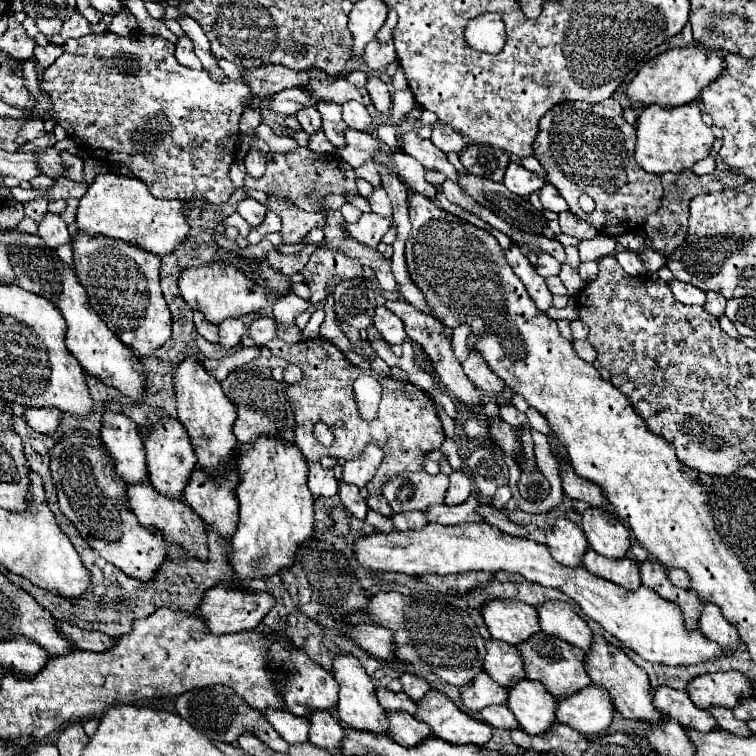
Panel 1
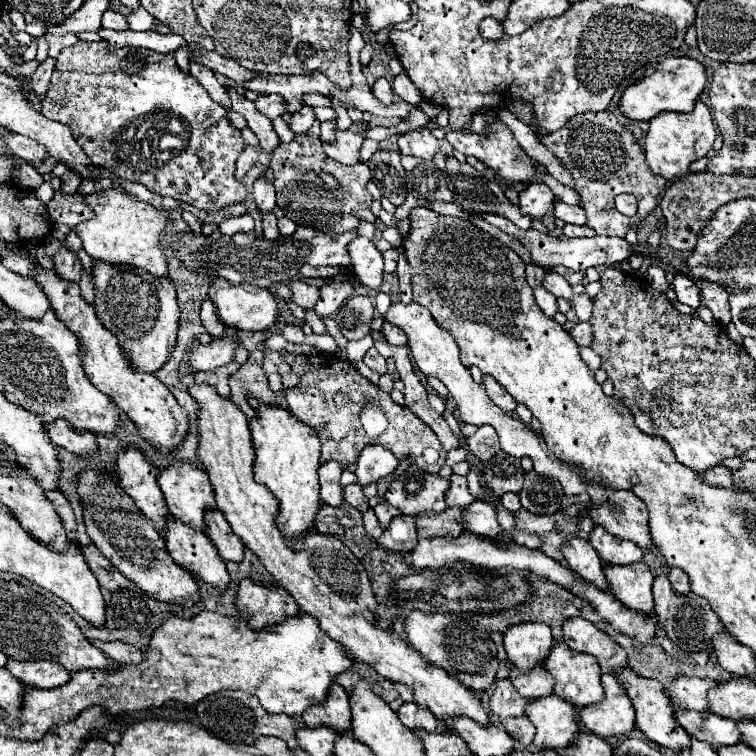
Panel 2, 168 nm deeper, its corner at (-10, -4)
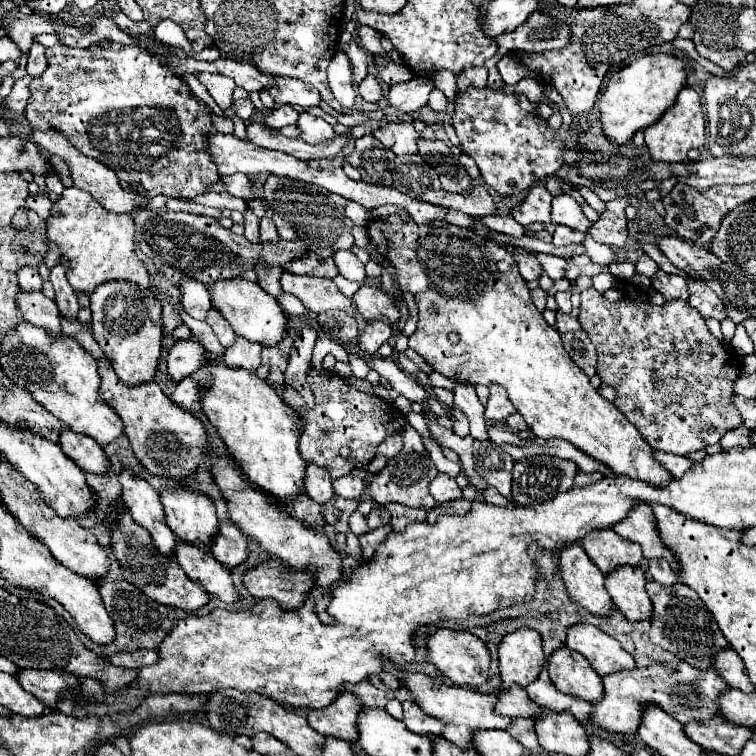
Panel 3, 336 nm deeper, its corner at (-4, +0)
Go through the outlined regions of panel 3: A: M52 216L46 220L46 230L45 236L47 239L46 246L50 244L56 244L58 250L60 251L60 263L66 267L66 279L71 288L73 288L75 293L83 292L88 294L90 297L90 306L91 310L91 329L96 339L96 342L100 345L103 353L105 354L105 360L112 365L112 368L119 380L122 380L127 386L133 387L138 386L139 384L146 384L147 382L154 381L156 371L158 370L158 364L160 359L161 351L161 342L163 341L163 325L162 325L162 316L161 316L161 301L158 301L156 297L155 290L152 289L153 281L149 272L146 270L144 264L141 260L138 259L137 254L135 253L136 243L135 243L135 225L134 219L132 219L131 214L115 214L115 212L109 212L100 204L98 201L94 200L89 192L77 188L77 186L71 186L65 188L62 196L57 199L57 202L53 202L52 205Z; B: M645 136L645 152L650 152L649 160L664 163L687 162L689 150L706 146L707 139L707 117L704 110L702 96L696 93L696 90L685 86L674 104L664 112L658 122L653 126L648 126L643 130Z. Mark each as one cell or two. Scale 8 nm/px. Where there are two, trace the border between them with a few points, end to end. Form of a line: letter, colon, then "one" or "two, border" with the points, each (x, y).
A: two, border (151, 288), (140, 289), (125, 280), (111, 280), (98, 285), (88, 294)
B: one

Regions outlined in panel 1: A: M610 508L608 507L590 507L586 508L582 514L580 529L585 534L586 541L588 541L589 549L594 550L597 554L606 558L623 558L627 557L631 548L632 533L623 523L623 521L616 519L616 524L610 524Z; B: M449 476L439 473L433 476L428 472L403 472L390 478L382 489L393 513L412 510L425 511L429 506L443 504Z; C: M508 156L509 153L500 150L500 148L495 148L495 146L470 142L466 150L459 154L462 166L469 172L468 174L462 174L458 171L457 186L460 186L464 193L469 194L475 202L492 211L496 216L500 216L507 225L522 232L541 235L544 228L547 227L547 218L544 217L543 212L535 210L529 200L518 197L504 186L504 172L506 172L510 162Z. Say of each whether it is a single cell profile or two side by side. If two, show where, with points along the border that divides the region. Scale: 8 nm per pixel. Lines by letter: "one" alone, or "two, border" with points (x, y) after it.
A: one
B: one
C: two, border (469, 170), (476, 175), (488, 177), (502, 183)

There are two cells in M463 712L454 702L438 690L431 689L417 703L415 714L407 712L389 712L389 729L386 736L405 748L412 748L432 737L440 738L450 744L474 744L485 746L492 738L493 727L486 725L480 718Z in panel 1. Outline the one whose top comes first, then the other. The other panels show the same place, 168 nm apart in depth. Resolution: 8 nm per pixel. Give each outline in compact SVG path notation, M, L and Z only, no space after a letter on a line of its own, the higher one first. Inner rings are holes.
M431 689L417 703L413 715L428 724L435 737L450 744L474 744L484 747L492 738L493 727L466 713L443 693Z
M389 712L389 729L386 736L405 748L412 748L435 737L432 728L407 712Z

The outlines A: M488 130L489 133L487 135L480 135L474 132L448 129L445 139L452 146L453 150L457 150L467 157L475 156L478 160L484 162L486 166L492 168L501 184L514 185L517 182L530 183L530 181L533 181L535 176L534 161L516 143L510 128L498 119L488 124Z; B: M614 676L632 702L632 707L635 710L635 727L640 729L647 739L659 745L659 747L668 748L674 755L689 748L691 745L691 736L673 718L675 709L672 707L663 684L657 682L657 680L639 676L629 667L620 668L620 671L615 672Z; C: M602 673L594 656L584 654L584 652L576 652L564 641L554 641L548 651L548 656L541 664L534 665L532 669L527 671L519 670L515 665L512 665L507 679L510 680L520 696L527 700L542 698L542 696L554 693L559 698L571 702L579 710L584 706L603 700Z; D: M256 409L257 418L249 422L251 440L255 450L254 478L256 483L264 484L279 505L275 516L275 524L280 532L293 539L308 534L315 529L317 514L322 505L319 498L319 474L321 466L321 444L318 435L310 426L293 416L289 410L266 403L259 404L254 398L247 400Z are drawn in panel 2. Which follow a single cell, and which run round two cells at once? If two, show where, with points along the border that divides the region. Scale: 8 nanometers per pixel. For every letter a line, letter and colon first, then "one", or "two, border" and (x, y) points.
A: one
B: one
C: two, border (541, 664), (552, 677), (553, 692)
D: one

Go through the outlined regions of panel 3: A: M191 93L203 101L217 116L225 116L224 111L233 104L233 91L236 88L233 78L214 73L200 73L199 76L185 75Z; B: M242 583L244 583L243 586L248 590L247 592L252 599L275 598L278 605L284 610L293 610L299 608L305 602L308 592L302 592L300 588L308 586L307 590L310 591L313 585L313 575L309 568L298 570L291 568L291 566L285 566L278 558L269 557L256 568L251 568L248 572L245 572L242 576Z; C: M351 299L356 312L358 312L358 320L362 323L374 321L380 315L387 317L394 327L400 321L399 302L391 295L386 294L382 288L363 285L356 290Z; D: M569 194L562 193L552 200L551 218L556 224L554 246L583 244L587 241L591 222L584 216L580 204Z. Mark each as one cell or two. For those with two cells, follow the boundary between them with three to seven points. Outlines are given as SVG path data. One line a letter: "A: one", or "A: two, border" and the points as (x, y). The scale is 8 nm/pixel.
A: two, border (197, 77), (212, 100), (223, 111)
B: one
C: one
D: two, border (557, 225), (567, 225), (572, 229), (582, 231), (587, 236)

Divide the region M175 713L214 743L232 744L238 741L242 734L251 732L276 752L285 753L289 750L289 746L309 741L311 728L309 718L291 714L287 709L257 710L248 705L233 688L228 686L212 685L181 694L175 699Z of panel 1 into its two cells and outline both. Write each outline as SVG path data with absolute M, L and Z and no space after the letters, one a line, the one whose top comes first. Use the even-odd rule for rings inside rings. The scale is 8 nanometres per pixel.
M212 685L181 694L180 697L175 699L175 713L178 713L194 729L198 729L200 733L214 743L232 744L232 742L238 741L242 734L251 732L276 752L285 753L289 750L289 744L266 720L264 711L248 705L242 697L236 694L233 688L228 686Z
M265 709L265 718L289 746L309 741L309 718L291 714L289 710Z

